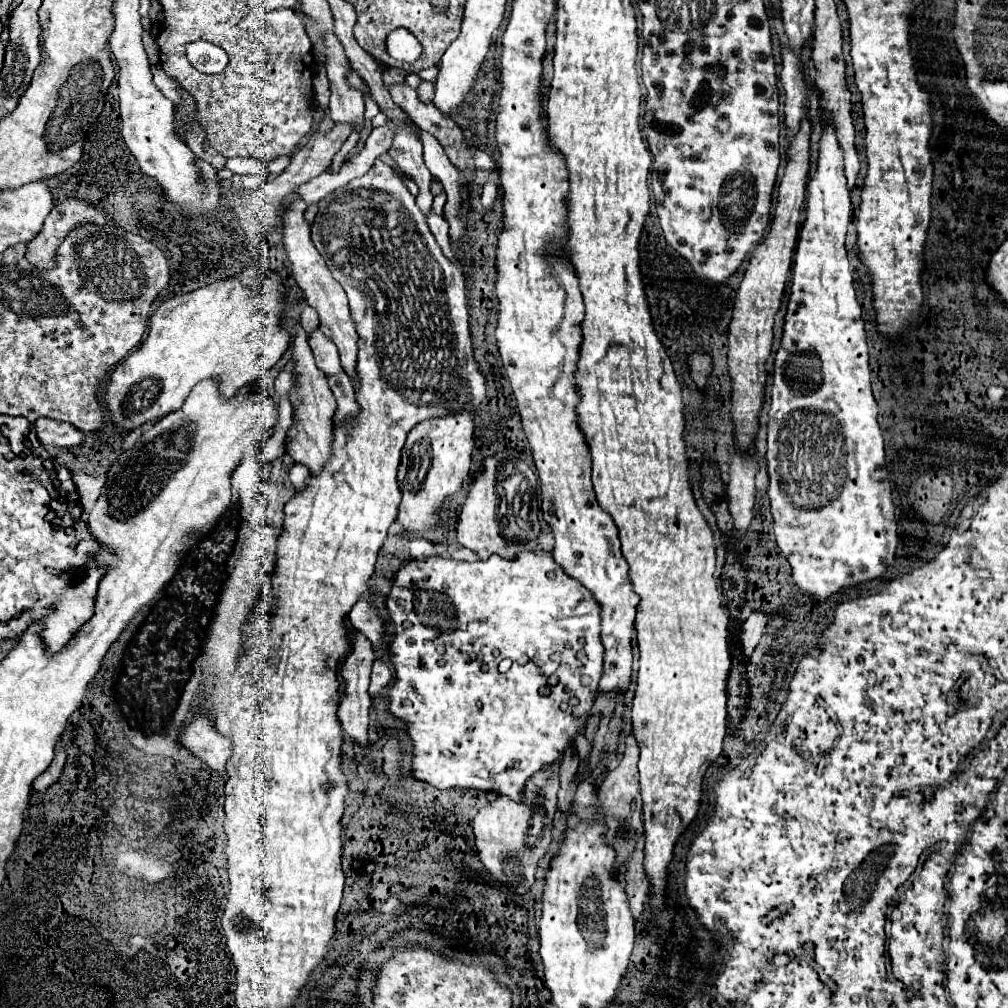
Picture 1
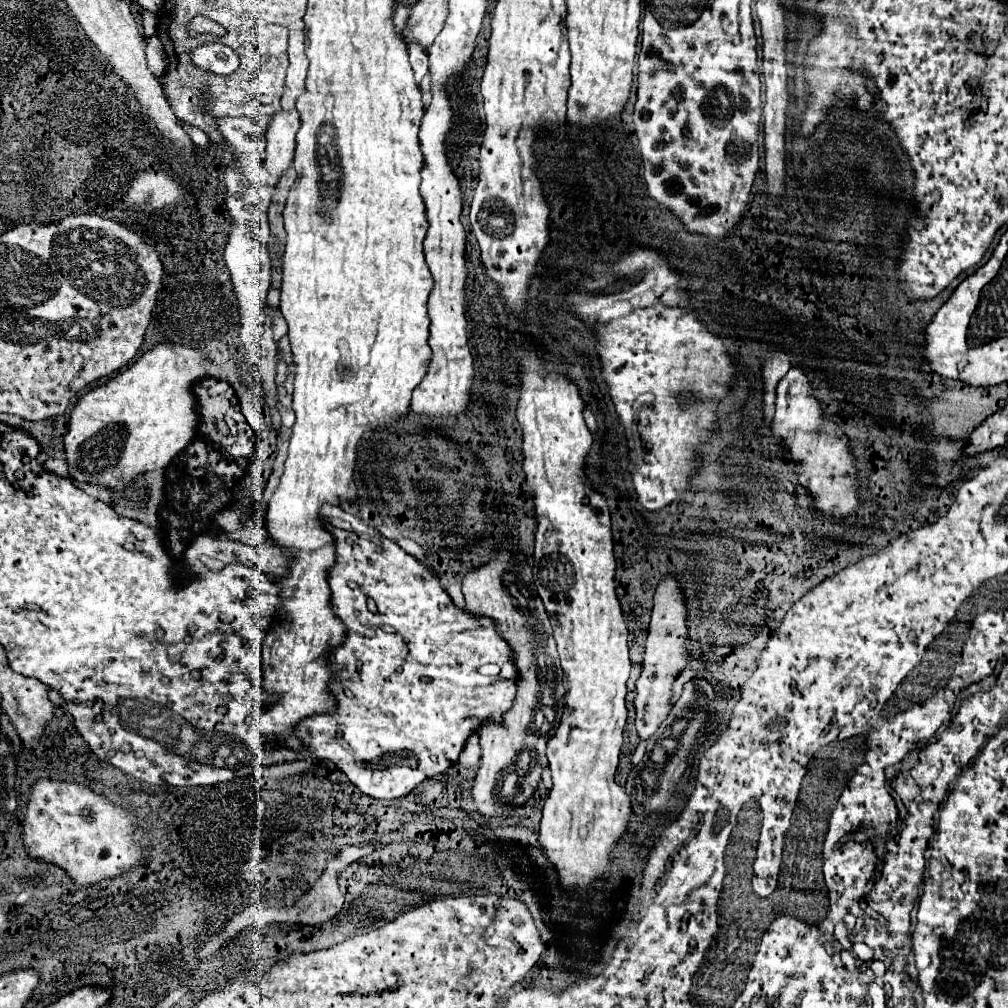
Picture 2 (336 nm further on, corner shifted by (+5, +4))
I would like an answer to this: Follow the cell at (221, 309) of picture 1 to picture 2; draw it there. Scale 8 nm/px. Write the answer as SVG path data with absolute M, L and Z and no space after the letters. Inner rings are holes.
M162 343L146 351L130 369L110 379L106 385L92 389L76 403L70 415L70 429L64 437L68 477L78 483L94 483L112 491L124 491L136 483L136 477L164 469L190 439L198 427L198 413L192 395L192 383L206 377L204 353L190 349L188 345Z

